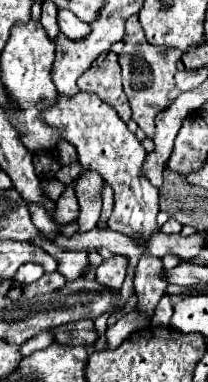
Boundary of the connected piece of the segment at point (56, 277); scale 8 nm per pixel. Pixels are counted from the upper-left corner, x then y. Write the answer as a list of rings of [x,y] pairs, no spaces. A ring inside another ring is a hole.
[[[58,271],[46,273],[42,279],[24,285],[24,295],[26,297],[34,297],[34,295],[40,295],[40,293],[52,293],[52,291],[56,291],[62,285],[64,285],[64,277]]]

